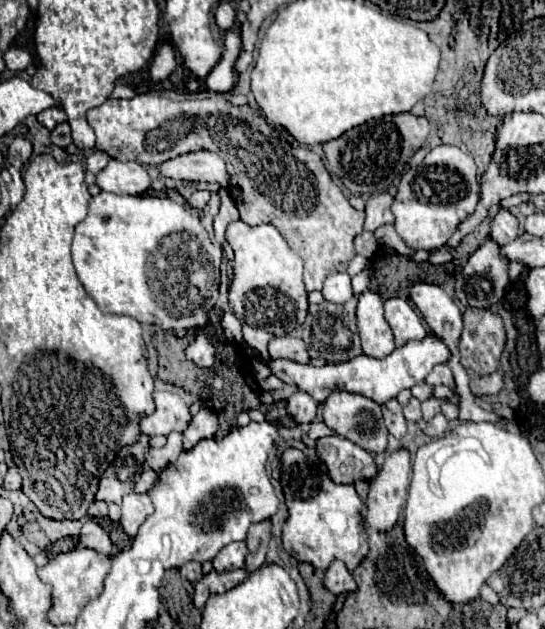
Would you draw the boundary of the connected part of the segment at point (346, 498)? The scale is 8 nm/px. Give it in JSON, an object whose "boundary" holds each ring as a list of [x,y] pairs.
{"boundary":[[[287,448],[281,462],[283,462],[281,486],[283,486],[285,502],[289,508],[289,518],[283,526],[283,548],[291,556],[295,556],[299,562],[309,562],[311,566],[315,566],[319,570],[327,570],[327,566],[333,560],[343,560],[347,564],[347,570],[353,572],[369,552],[367,532],[363,528],[363,518],[361,518],[363,502],[357,496],[355,488],[351,484],[335,484],[325,472],[313,468],[309,464],[309,460],[305,458],[305,454],[295,450],[295,448]]]}

